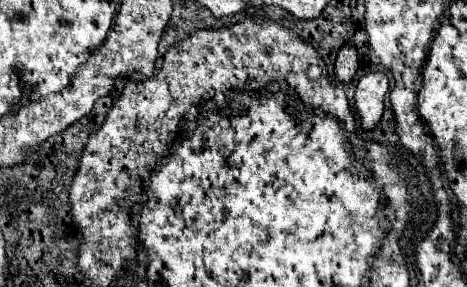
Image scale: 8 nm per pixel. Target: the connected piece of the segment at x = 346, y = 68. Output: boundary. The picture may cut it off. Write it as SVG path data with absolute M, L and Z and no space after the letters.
M345 44L339 54L337 54L337 62L335 62L335 76L339 82L351 82L355 72L359 66L359 58L357 58L357 50L351 44Z

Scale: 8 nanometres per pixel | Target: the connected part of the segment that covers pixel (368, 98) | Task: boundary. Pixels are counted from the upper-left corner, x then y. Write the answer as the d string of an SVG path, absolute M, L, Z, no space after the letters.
M385 72L365 74L355 90L355 108L361 118L363 130L373 130L383 114L383 98L389 90L389 80Z

